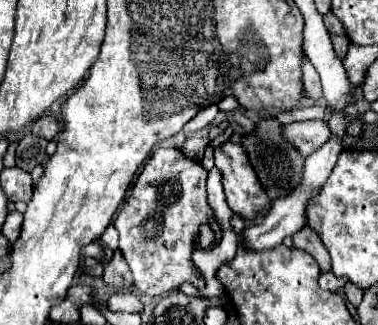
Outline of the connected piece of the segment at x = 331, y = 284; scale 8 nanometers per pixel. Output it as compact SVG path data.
M324 272L324 274L320 276L320 288L322 288L322 290L328 290L328 292L338 292L338 290L342 290L342 286L344 286L346 282L348 282L348 280L342 280L342 278L334 276L332 272Z

